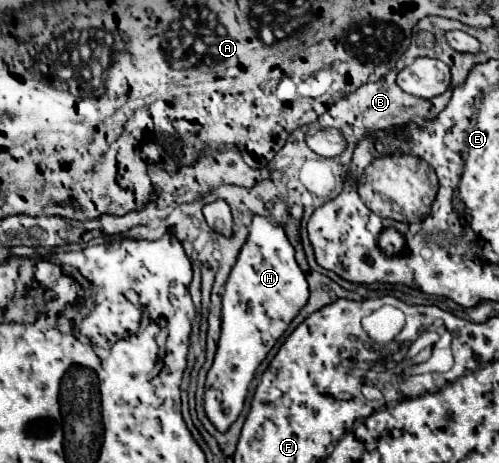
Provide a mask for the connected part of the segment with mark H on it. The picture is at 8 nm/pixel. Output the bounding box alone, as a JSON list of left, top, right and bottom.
[204,214,308,432]

